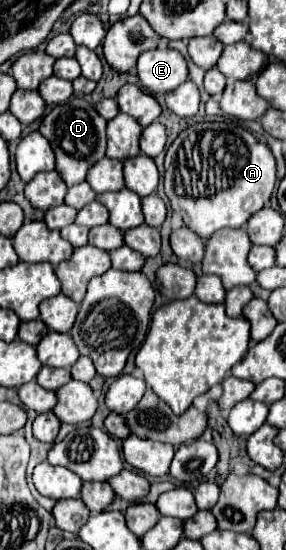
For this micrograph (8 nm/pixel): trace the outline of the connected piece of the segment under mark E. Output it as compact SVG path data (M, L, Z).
M156 48L138 58L138 78L152 94L166 94L188 80L184 56L172 48Z

